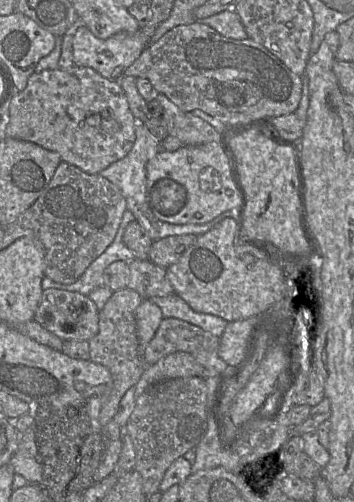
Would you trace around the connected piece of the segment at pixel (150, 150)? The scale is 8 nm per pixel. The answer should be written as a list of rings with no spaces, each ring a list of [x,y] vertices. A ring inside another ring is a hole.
[[[137,121],[135,136],[130,152],[99,172],[99,175],[121,190],[127,210],[132,212],[135,221],[139,218],[142,222],[142,219],[151,219],[146,197],[146,165],[164,149],[161,147],[161,142],[150,133],[143,122]]]

